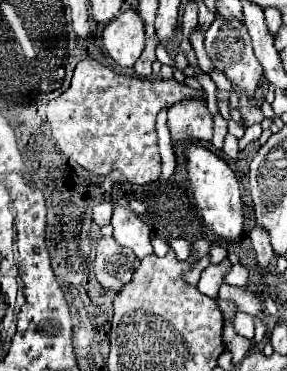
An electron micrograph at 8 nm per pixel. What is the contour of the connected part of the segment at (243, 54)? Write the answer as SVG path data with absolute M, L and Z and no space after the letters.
M217 17L217 19L211 23L209 31L205 33L205 49L207 49L207 55L211 57L213 65L215 65L217 69L221 69L221 71L231 79L231 83L235 83L235 85L241 89L241 97L239 97L241 125L243 125L243 127L251 127L253 123L261 123L265 117L263 117L261 105L259 105L257 99L255 99L255 91L257 91L259 79L263 77L263 69L261 69L257 57L253 55L251 37L249 37L247 29L245 29L237 19Z

